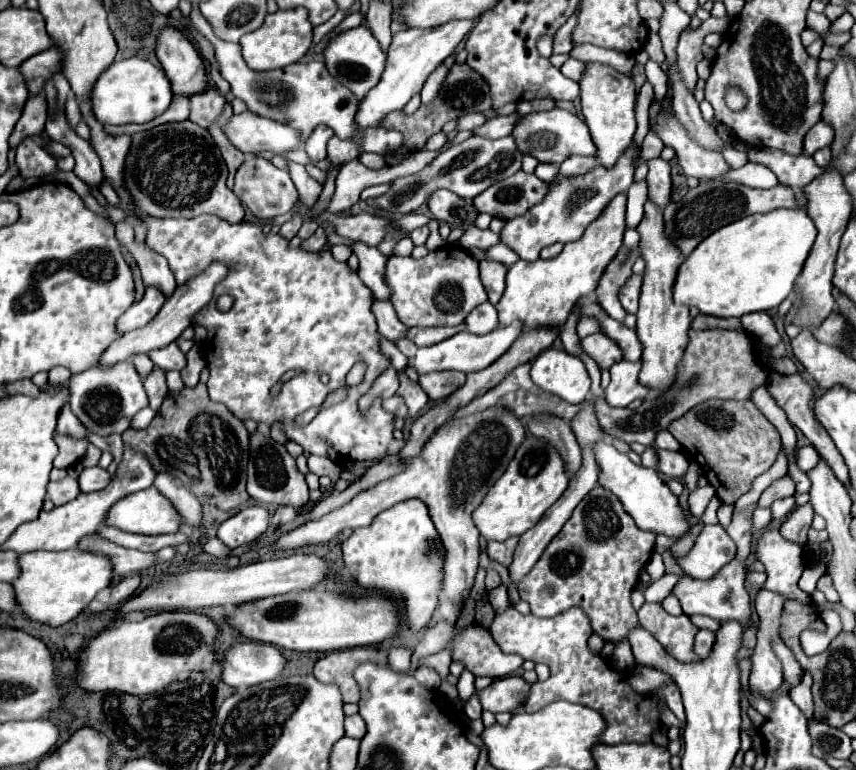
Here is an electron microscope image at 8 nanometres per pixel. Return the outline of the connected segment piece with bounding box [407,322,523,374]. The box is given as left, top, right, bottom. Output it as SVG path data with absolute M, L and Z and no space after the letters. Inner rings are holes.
M517 322L507 328L497 328L485 336L473 336L469 332L459 332L453 338L447 338L445 342L419 348L413 358L407 358L407 368L413 368L417 374L429 374L429 372L441 372L441 370L459 370L465 374L479 372L487 368L489 364L493 364L499 356L503 356L509 350L509 346L521 334L521 326L523 324Z

